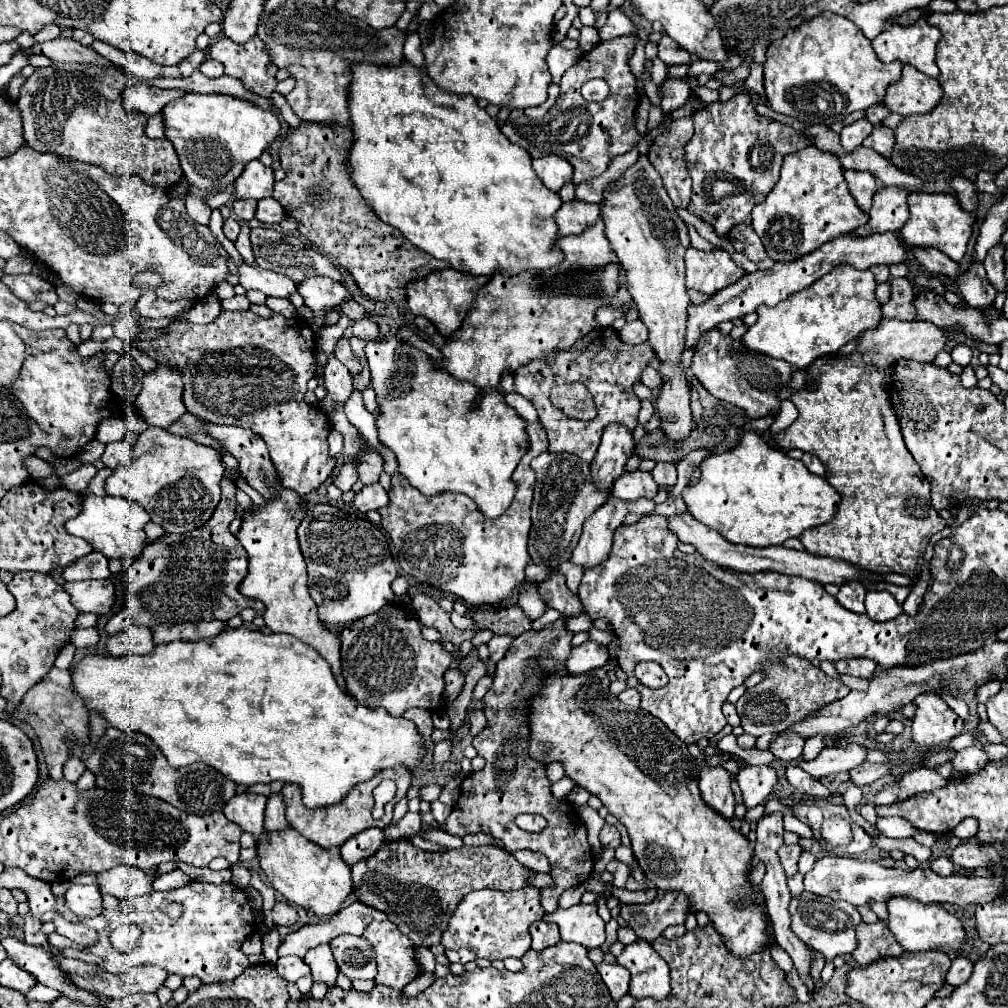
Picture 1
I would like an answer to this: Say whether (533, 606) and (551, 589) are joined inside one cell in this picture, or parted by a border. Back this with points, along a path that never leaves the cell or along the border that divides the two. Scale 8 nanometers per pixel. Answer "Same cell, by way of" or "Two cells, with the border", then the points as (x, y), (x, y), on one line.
Two cells, with the border (538, 583), (538, 592), (540, 598), (547, 604), (547, 606)

